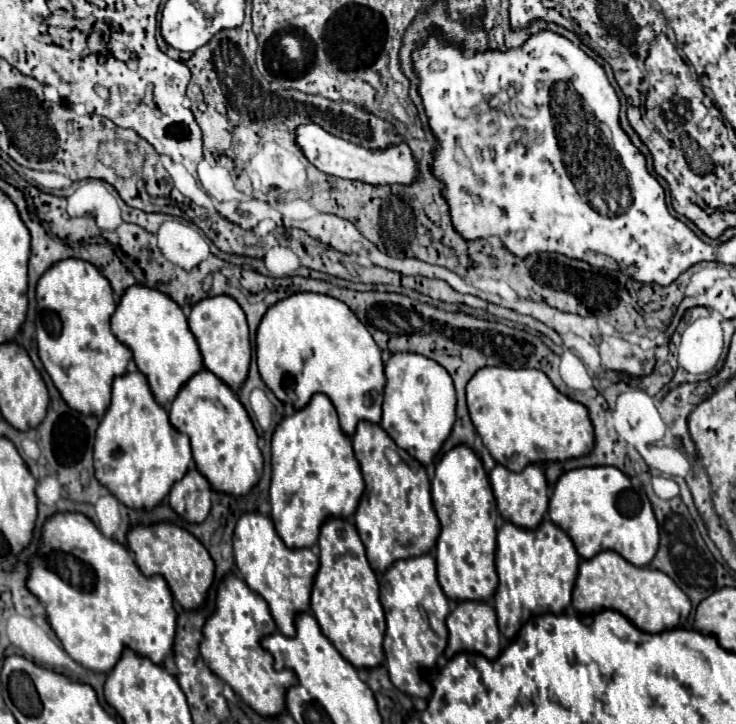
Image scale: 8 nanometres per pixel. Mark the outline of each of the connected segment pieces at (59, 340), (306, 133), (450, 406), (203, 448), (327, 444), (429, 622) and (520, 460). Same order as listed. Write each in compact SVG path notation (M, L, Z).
M62 259L38 279L36 301L38 355L48 375L72 409L100 417L108 409L112 379L124 375L132 359L132 351L110 329L116 303L108 279L88 261Z
M306 123L296 127L296 145L314 167L334 177L362 181L368 185L412 185L420 177L418 161L414 159L408 143L404 141L388 145L386 149L370 149L348 139L342 139L320 127L318 123Z
M392 353L384 363L386 387L384 387L384 405L380 425L396 441L398 447L404 447L420 463L428 465L444 439L450 435L456 419L456 393L452 377L436 361L420 353Z
M202 369L192 375L170 403L168 413L170 423L190 437L196 467L216 491L246 495L258 483L262 475L262 453L258 449L256 429L236 393L212 371Z
M316 393L306 407L284 417L272 435L270 517L274 527L288 547L312 547L326 519L348 517L356 511L362 491L364 479L352 451L352 441L340 429L328 395Z
M428 553L400 559L380 575L380 603L386 615L384 657L392 683L406 695L428 697L430 683L420 675L422 669L434 669L448 639L444 619L448 617L448 599L436 579L436 559Z
M482 367L466 385L466 403L484 447L510 471L522 471L528 463L580 457L592 449L594 431L586 407L564 397L538 369Z

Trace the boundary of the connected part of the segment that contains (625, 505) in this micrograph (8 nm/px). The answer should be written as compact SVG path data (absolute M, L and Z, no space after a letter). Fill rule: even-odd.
M578 467L562 473L550 497L548 517L568 533L582 559L610 549L628 559L628 563L644 567L656 555L658 523L646 491L634 487L632 479L618 467Z

